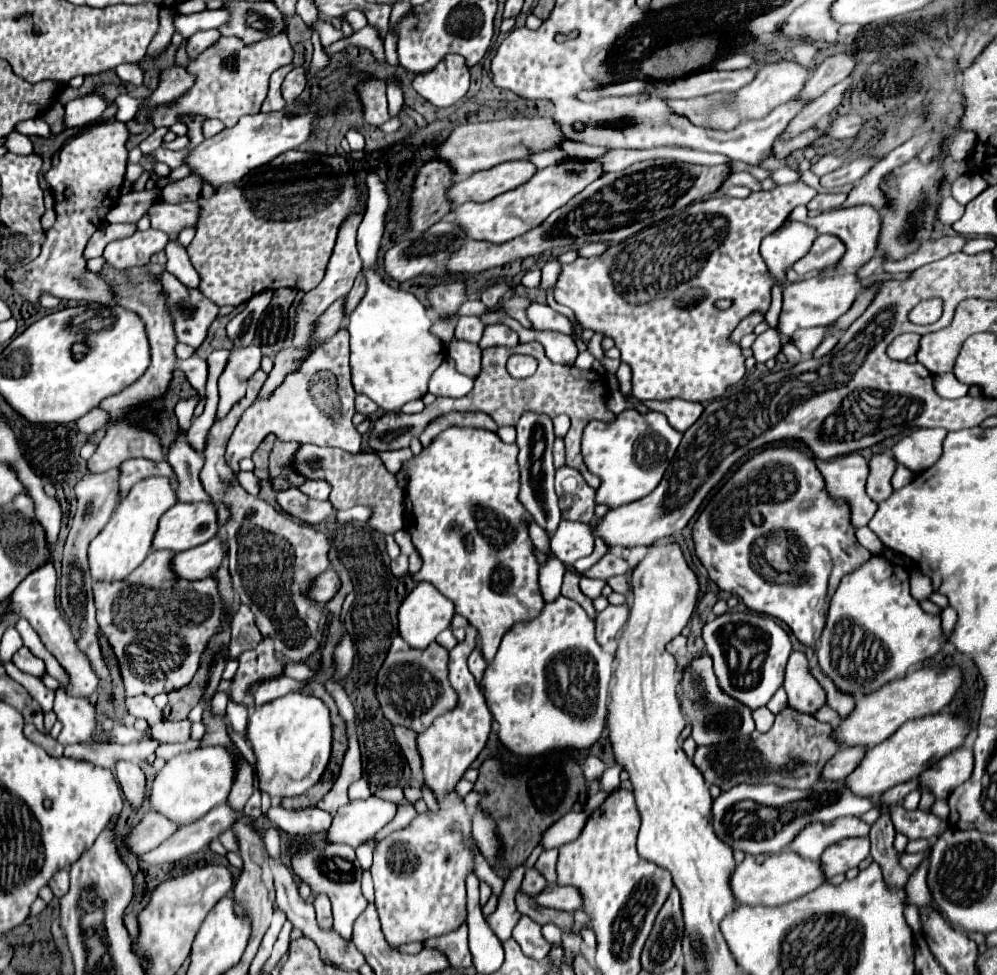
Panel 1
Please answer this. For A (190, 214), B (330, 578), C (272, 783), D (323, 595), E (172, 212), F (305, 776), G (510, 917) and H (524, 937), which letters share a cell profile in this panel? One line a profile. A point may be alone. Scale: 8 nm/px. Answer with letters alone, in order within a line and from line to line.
A E
B D
C F
G
H

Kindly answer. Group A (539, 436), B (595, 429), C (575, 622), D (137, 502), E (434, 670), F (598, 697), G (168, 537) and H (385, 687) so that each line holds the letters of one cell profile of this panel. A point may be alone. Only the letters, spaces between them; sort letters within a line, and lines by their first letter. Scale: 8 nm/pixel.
A
B
C F
D
E H
G

